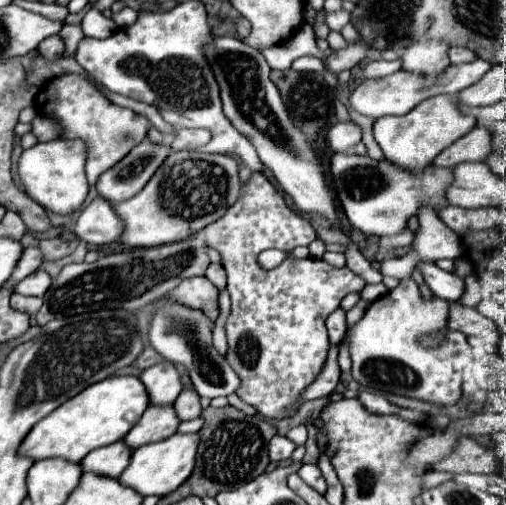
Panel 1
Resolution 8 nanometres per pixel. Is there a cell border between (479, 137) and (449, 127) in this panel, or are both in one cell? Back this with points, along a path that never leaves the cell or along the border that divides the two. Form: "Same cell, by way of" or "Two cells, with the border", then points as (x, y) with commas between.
Two cells, with the border (433, 164), (433, 160), (442, 151), (445, 151), (454, 141), (461, 139), (477, 126)

